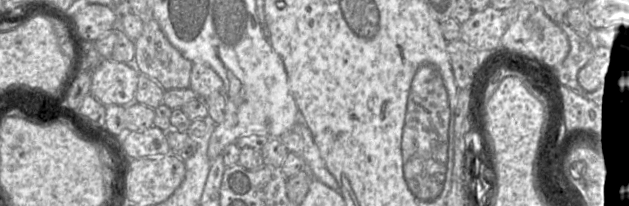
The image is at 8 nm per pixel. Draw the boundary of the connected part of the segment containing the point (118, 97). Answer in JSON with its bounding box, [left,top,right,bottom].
[90,60,139,106]

